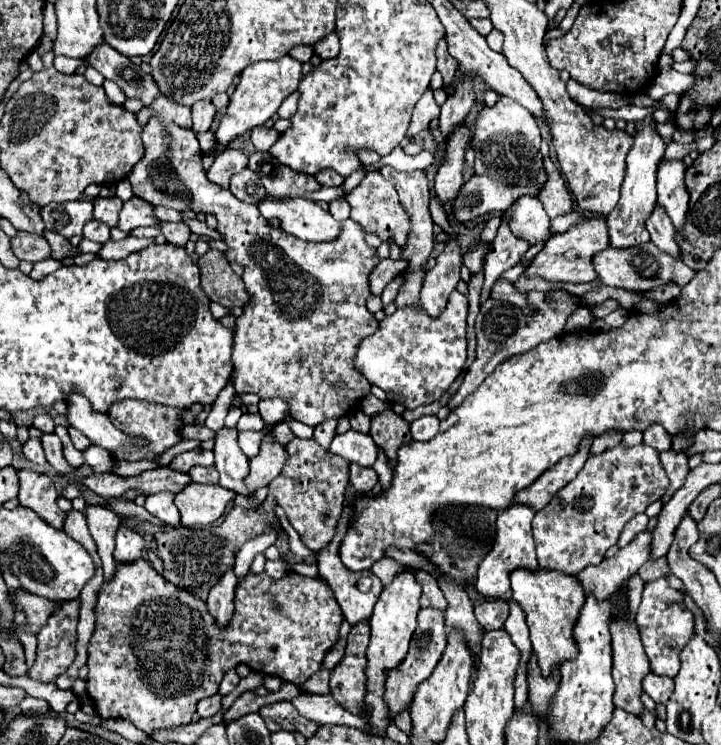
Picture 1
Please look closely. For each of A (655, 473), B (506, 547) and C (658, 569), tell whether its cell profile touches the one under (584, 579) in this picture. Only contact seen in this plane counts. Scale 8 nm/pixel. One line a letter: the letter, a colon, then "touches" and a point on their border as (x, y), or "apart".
A: touches (588, 566)
B: apart
C: touches (642, 565)

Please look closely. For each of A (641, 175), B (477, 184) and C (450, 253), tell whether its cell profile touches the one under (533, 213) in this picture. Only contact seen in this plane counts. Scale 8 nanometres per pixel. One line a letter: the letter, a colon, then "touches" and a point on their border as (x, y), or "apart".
A: apart
B: touches (517, 199)
C: apart

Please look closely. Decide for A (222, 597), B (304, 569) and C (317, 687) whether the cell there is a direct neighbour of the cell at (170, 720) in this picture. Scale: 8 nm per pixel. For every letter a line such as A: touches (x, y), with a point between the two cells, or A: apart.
A: touches (232, 614)
B: touches (305, 575)
C: touches (311, 675)

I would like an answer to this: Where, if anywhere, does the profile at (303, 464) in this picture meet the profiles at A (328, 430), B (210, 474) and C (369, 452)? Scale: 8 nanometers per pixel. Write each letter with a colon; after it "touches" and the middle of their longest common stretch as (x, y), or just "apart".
A: touches (321, 445)
B: apart
C: touches (340, 456)

